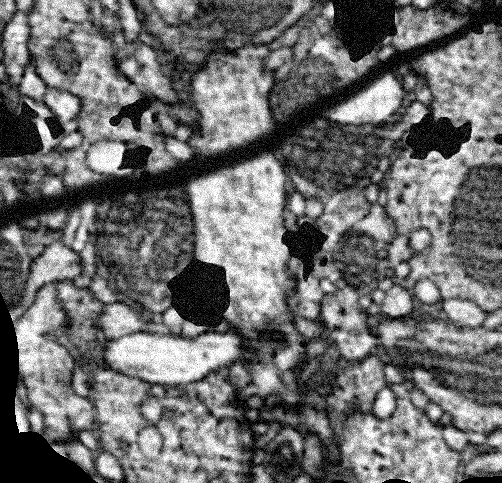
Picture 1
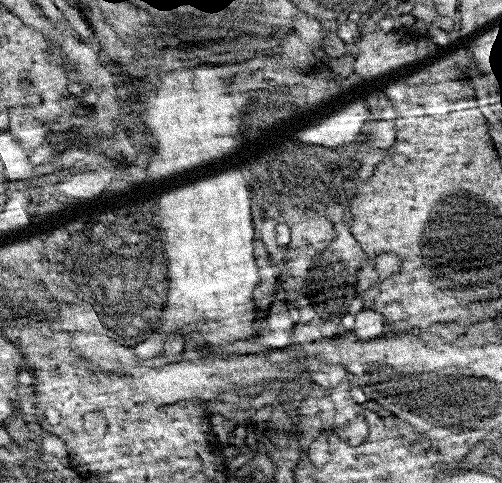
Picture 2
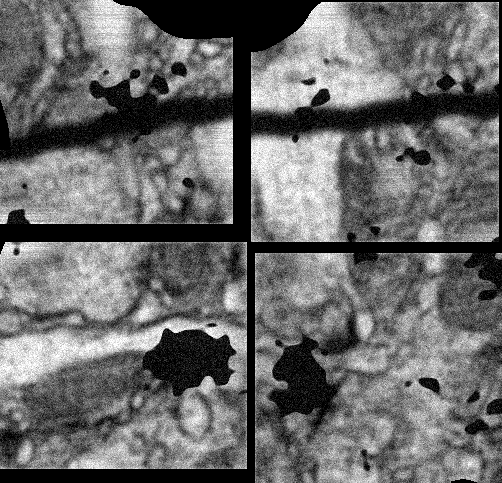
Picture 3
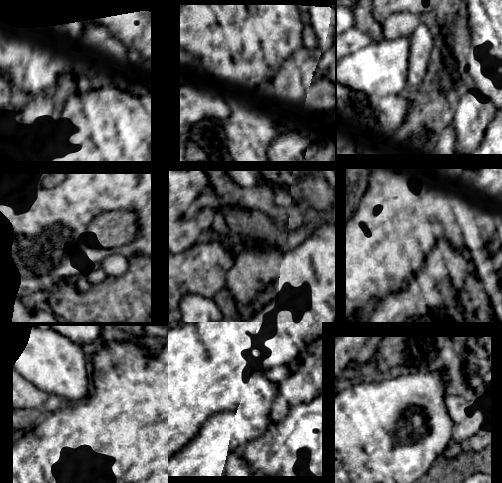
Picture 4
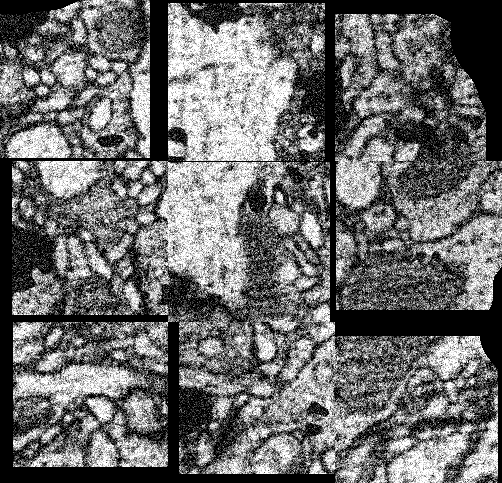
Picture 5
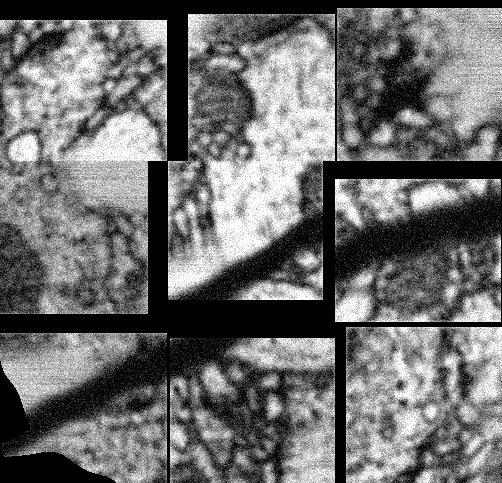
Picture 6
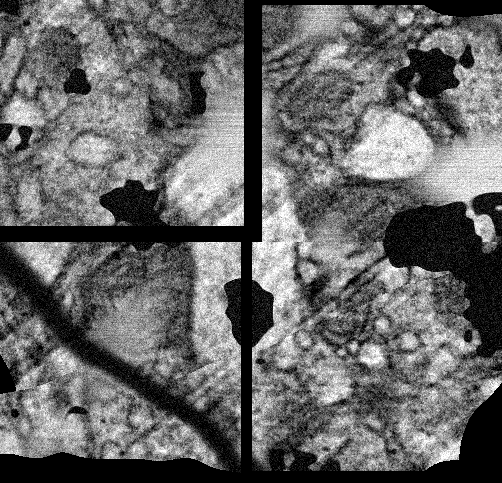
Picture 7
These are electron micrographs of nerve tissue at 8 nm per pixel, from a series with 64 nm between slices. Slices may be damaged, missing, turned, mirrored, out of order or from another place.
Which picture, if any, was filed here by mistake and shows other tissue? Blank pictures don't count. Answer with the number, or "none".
4

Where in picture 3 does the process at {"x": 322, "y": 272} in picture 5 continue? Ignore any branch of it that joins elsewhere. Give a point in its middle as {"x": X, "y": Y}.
{"x": 444, "y": 173}

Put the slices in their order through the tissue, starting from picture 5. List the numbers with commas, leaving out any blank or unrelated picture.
5, 3, 6, 2, 1, 7

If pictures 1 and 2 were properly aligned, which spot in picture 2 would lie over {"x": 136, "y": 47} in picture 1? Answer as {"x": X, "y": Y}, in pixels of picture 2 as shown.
{"x": 95, "y": 72}

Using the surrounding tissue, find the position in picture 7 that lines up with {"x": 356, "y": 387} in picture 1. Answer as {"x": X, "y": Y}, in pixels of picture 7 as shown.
{"x": 326, "y": 435}

